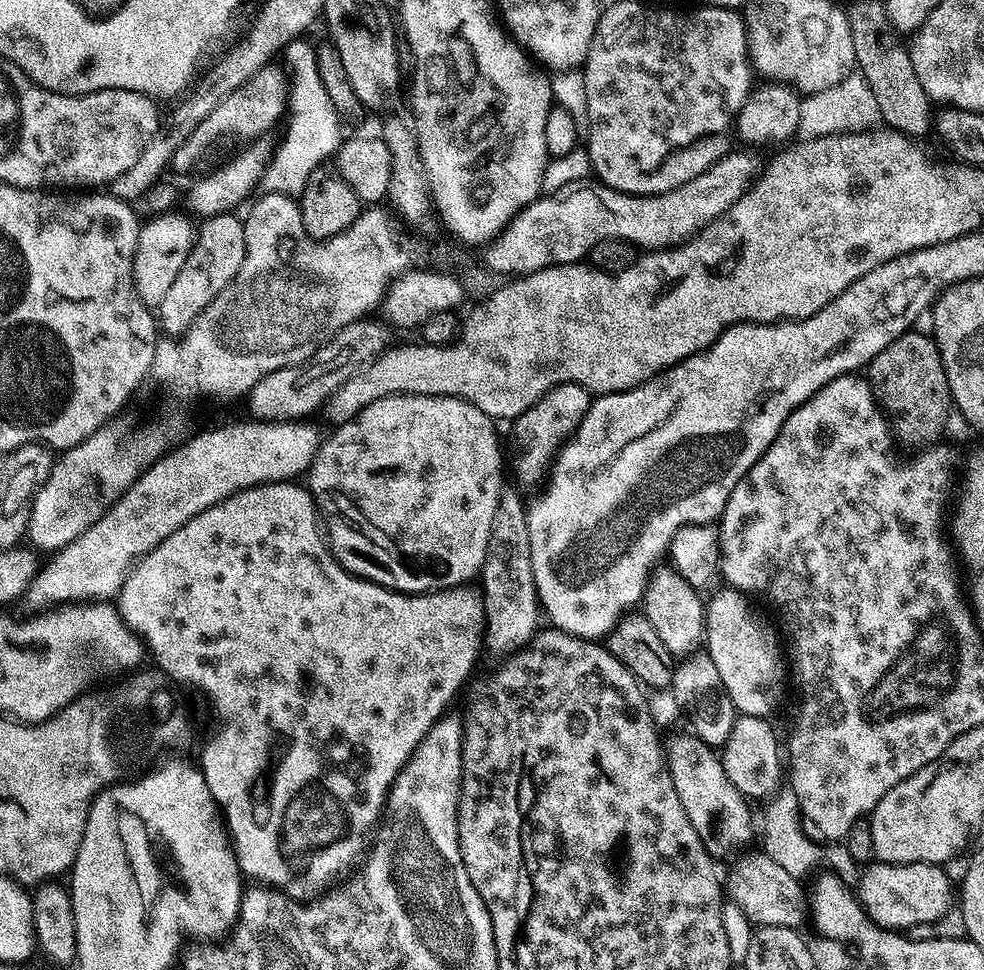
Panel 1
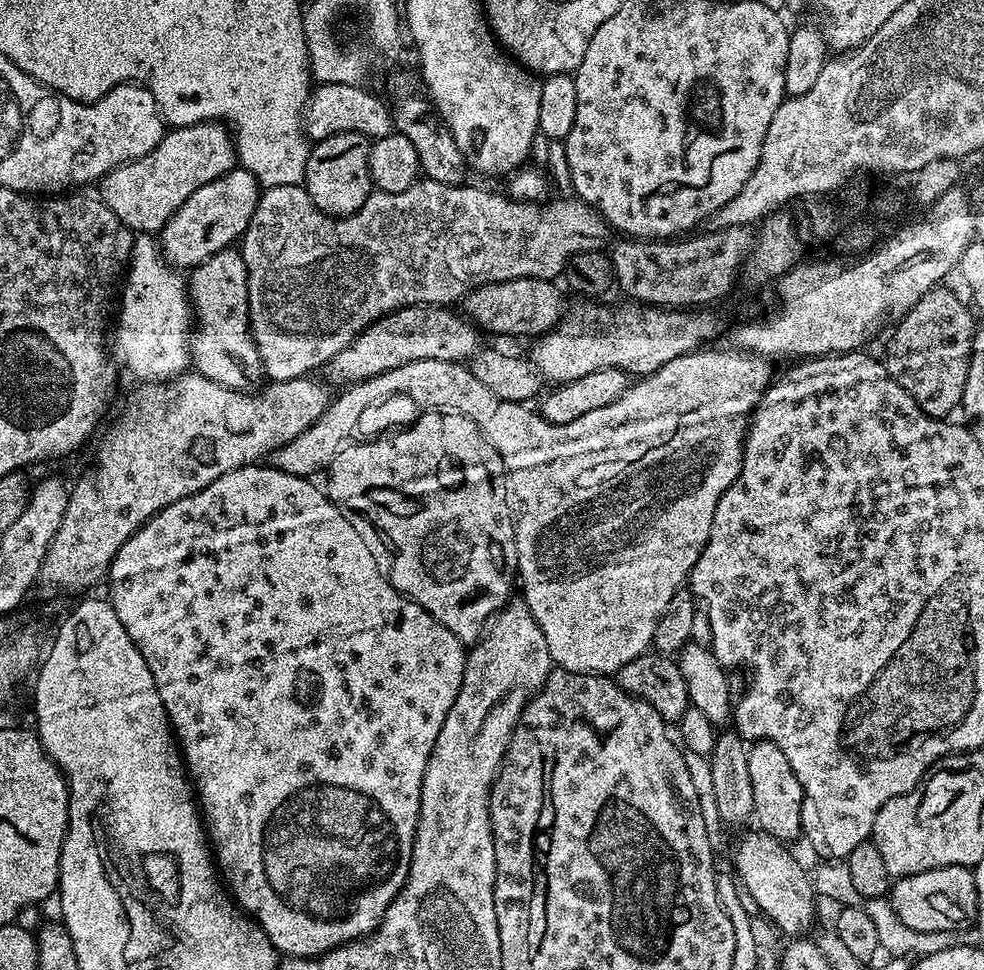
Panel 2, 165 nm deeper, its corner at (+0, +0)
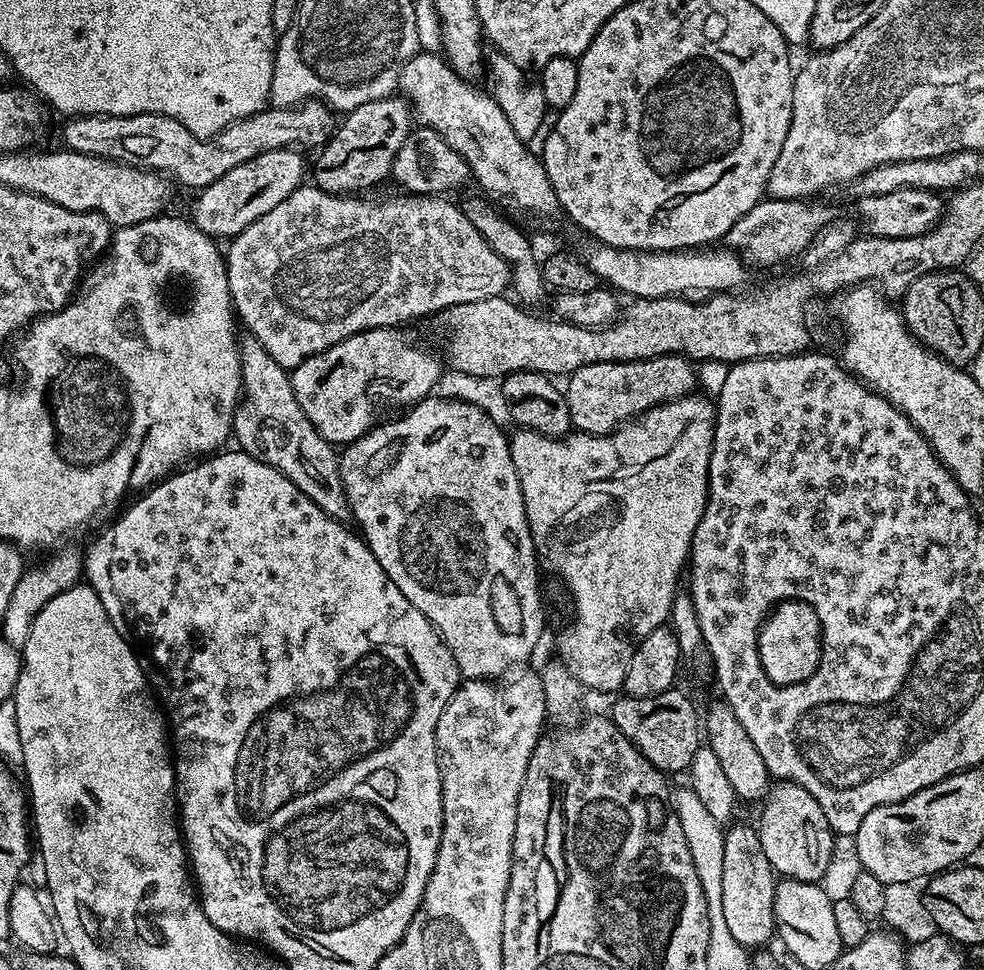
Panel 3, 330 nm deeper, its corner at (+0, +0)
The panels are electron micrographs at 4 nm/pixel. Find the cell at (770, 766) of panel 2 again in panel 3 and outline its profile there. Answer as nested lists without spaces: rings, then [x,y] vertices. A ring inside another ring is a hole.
[[[776,780],[769,787],[762,801],[758,831],[762,838],[762,850],[777,877],[801,880],[815,884],[826,874],[837,837],[832,831],[822,806],[814,802],[810,790],[789,780]]]

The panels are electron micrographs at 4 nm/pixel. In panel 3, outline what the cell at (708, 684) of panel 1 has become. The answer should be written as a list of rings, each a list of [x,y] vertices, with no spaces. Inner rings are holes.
[[[736,824],[724,833],[722,846],[722,911],[726,927],[734,934],[734,942],[749,950],[760,950],[776,930],[774,890],[778,877],[762,850],[762,838],[755,827]]]

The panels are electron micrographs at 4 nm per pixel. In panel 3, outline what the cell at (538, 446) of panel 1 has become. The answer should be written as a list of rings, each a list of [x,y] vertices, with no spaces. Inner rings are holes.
[[[659,356],[649,360],[594,362],[567,377],[563,389],[570,406],[573,429],[591,436],[607,436],[621,424],[636,419],[660,404],[689,395],[696,384],[693,361],[687,356]]]

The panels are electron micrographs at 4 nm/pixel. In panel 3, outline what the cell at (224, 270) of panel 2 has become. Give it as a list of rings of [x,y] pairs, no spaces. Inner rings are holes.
[[[251,334],[241,335],[238,343],[244,387],[232,423],[232,436],[240,443],[237,444],[239,451],[277,468],[326,515],[341,522],[347,521],[350,505],[344,493],[341,457],[334,445],[314,430],[314,422],[306,418],[306,410],[298,406],[296,385],[289,369],[278,366],[278,362],[266,354],[266,346]]]

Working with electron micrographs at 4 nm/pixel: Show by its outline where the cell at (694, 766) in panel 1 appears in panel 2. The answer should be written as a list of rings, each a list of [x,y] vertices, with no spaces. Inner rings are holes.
[[[748,832],[737,842],[732,864],[736,867],[735,879],[747,899],[752,899],[785,932],[785,937],[800,938],[807,933],[804,931],[816,916],[813,881],[806,868],[794,860],[785,841],[774,838],[769,832]]]

